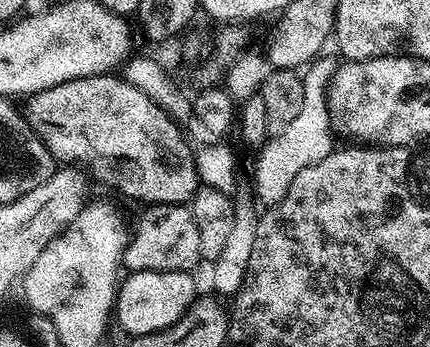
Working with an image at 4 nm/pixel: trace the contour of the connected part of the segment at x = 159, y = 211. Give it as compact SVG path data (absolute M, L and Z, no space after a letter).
M150 204L144 211L145 213L138 218L137 225L132 225L129 245L125 248L125 259L123 264L129 272L146 272L147 270L155 270L156 272L189 272L193 270L196 264L200 265L202 263L201 251L199 250L199 226L195 226L192 207L184 204Z

